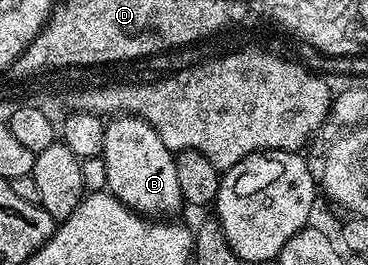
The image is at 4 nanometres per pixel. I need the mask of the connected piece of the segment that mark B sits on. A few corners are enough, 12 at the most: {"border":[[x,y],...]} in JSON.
{"border":[[115,115],[101,154],[122,205],[171,219],[175,153],[145,119]]}

